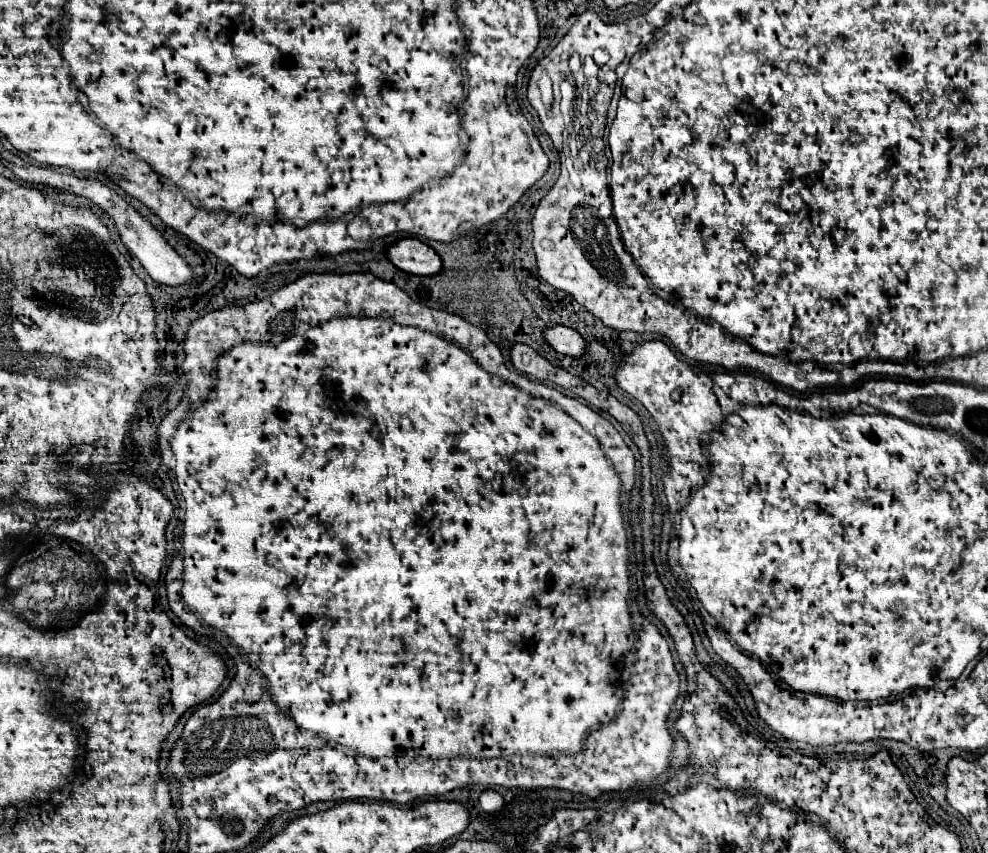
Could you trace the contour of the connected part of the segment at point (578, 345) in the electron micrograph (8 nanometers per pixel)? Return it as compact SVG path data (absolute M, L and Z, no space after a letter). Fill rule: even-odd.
M562 324L546 326L542 330L542 334L544 334L546 344L552 346L560 354L568 354L568 356L582 356L584 354L584 348L586 348L584 338L568 326L562 326Z

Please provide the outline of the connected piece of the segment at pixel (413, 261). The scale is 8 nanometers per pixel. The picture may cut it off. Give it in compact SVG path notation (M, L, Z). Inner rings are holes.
M400 238L386 248L386 258L404 272L418 276L434 276L442 270L440 256L416 238Z

